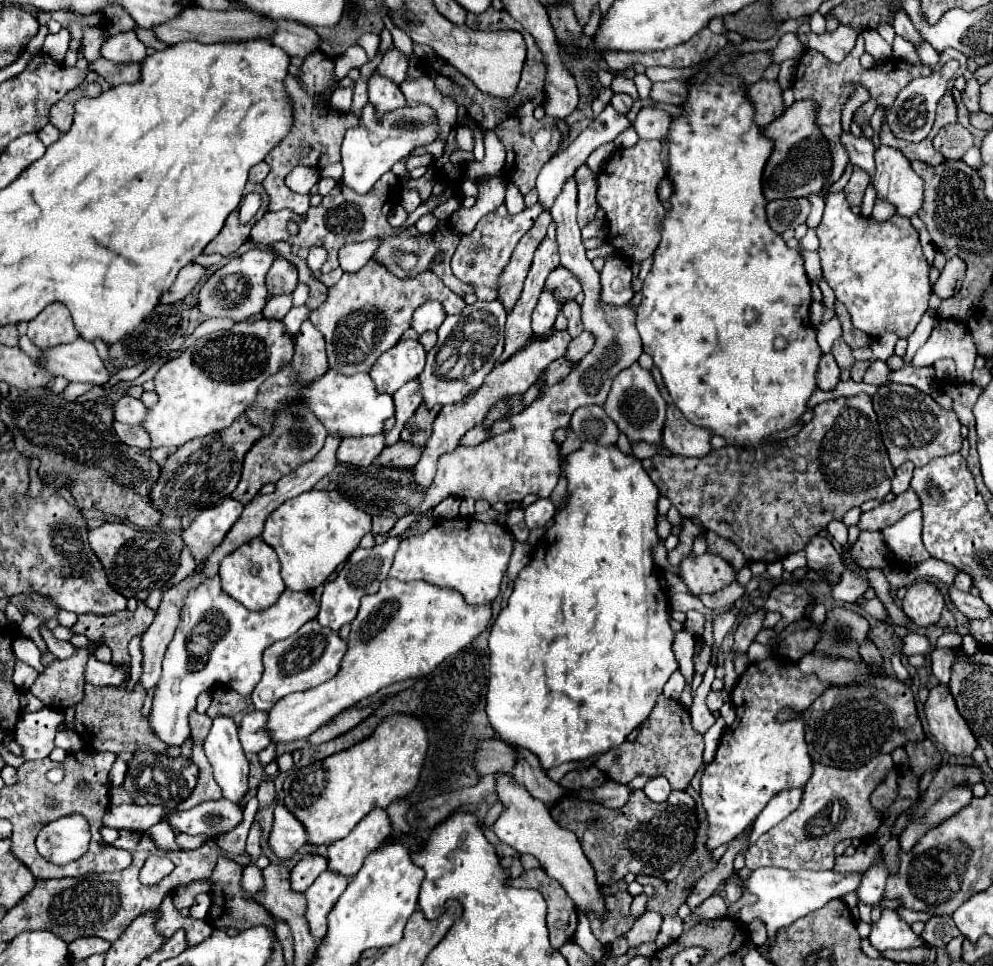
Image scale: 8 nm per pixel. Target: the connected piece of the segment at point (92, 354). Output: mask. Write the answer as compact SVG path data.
M77 339L69 345L47 349L43 351L43 357L45 359L39 365L51 371L55 377L63 375L69 381L91 385L105 385L111 379L111 373L99 359L97 349L85 339Z

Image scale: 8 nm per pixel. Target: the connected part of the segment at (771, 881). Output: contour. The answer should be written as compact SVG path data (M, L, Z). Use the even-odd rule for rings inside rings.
M763 867L751 873L749 881L747 881L747 889L749 893L757 895L757 902L747 907L741 908L741 921L743 923L751 923L752 915L761 921L765 921L767 927L767 945L771 947L775 941L775 933L783 926L788 926L823 907L825 903L829 903L831 899L843 897L851 891L857 891L859 883L861 883L861 873L835 873L835 871L787 871L787 869L779 869L779 867ZM815 881L819 881L819 887L815 887Z

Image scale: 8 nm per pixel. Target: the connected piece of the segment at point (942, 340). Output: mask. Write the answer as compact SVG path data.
M937 317L927 343L915 353L913 367L931 367L937 359L953 359L957 363L959 381L969 381L977 347L971 339L967 323L961 319Z

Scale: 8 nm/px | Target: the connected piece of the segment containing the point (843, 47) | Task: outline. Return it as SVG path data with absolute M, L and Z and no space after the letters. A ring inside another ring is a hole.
M839 25L833 33L817 35L817 33L809 31L805 35L797 33L797 37L799 37L799 41L803 41L801 43L803 47L823 53L833 63L841 63L851 53L851 49L855 47L857 33L849 25Z

